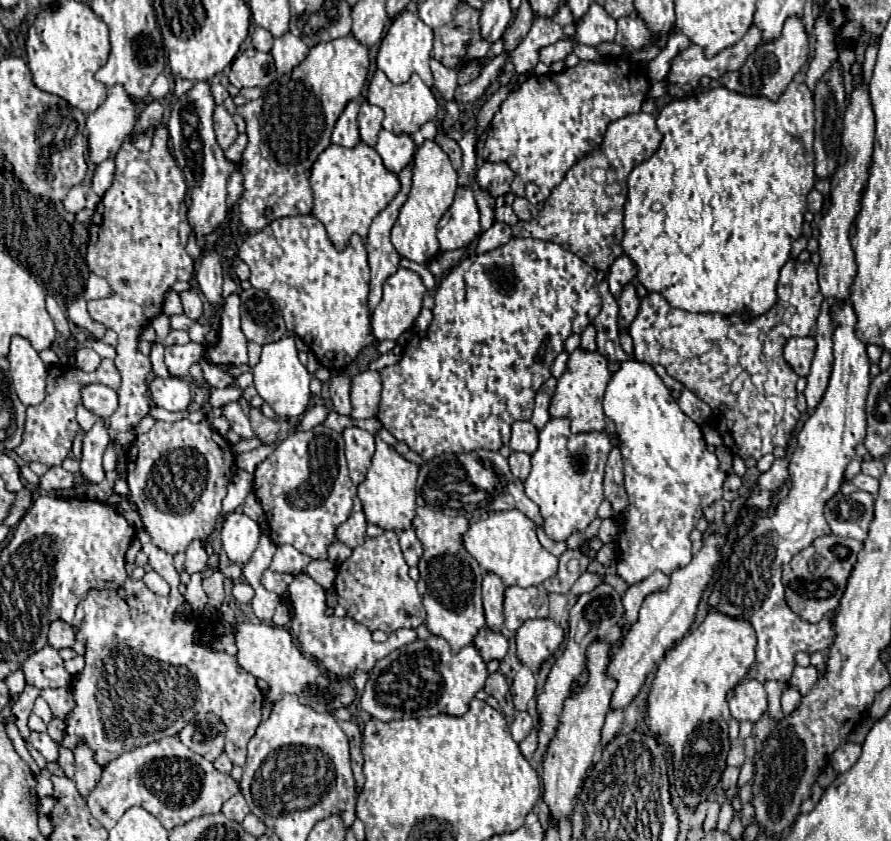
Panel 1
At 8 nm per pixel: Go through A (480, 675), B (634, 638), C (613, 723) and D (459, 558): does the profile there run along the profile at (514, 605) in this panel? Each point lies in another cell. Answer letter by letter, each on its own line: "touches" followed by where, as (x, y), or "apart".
A: apart
B: apart
C: apart
D: apart

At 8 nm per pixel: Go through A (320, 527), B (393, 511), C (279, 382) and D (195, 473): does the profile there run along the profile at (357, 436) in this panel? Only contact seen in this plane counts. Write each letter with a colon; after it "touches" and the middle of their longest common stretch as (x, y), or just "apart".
A: touches (346, 461)
B: touches (371, 460)
C: apart
D: apart

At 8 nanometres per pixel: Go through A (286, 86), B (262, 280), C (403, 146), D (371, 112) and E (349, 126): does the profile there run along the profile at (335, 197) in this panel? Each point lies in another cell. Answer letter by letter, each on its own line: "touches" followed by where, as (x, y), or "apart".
A: touches (310, 176)
B: touches (331, 239)
C: touches (383, 163)
D: touches (367, 144)
E: touches (345, 145)

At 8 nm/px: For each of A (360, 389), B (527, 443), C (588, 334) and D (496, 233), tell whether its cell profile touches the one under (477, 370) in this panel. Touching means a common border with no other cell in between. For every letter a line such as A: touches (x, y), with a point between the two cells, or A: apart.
A: touches (380, 393)
B: touches (512, 424)
C: touches (585, 327)
D: touches (495, 247)

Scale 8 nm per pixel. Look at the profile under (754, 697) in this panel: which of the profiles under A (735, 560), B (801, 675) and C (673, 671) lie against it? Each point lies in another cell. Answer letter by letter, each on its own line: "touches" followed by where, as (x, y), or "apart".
A: touches (758, 679)
B: apart
C: touches (729, 707)

